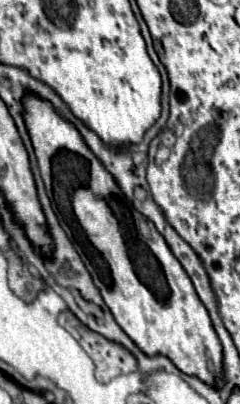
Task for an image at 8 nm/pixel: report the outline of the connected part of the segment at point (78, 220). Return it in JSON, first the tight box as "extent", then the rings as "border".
{"extent":[24,95,222,387],"border":[[[26,95],[24,119],[52,209],[58,215],[62,229],[74,243],[78,255],[82,257],[94,285],[100,289],[100,295],[112,311],[116,323],[144,355],[164,355],[182,373],[194,375],[204,383],[210,383],[210,387],[222,387],[222,343],[218,343],[218,335],[210,323],[210,315],[198,299],[192,281],[188,279],[178,259],[172,255],[164,237],[156,231],[154,223],[150,223],[132,207],[132,203],[122,195],[122,191],[114,183],[112,175],[84,145],[76,127],[64,121],[48,101],[42,101],[34,95]]]}

